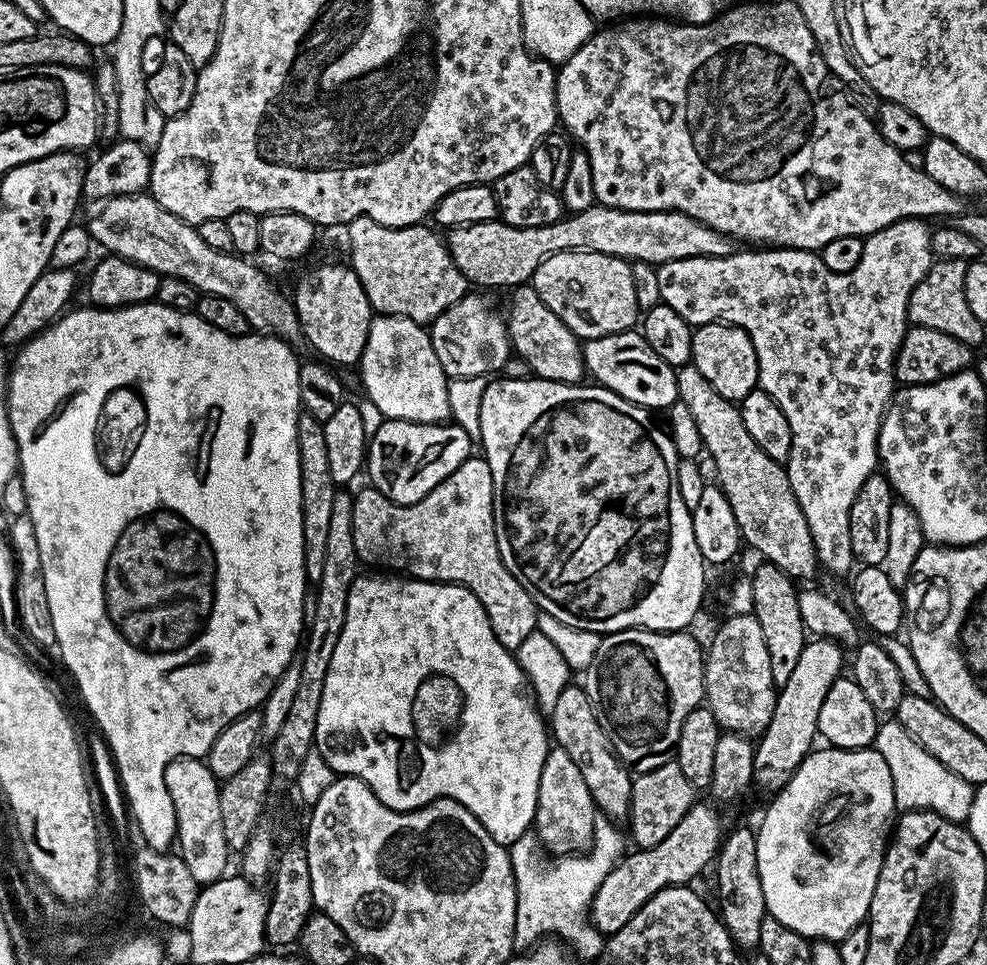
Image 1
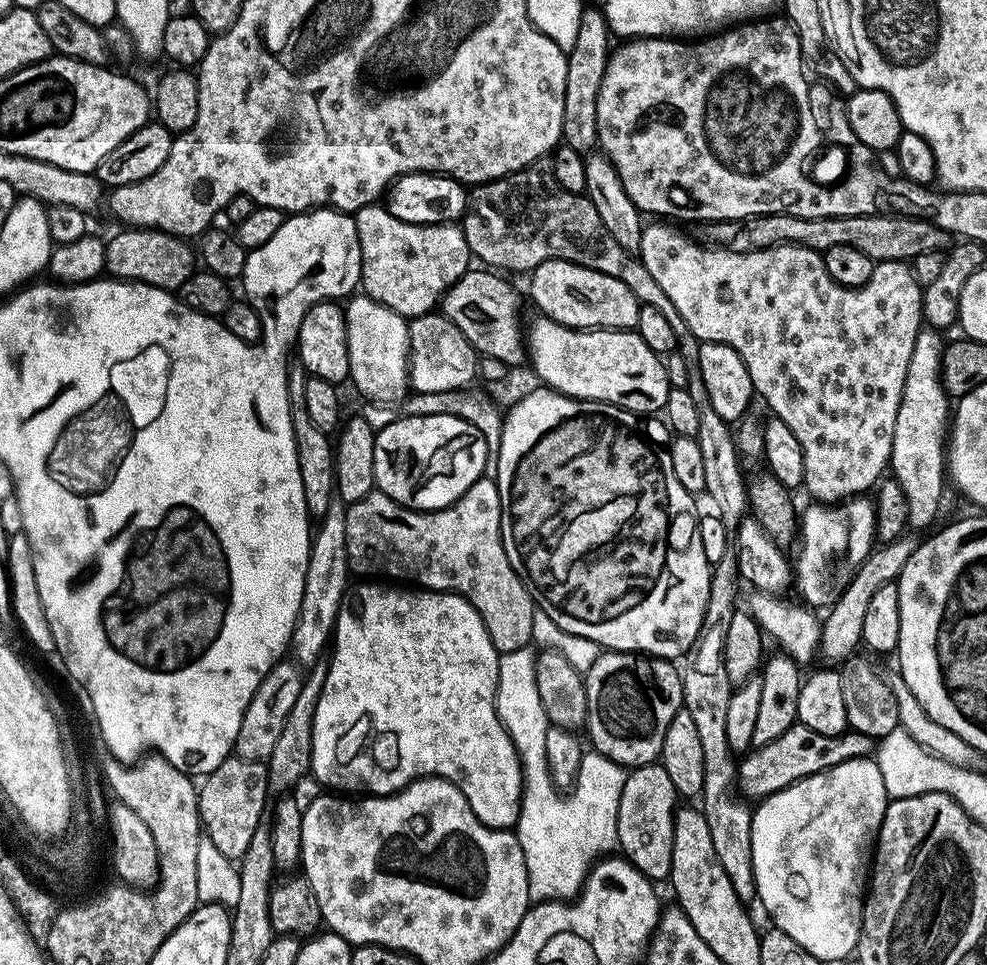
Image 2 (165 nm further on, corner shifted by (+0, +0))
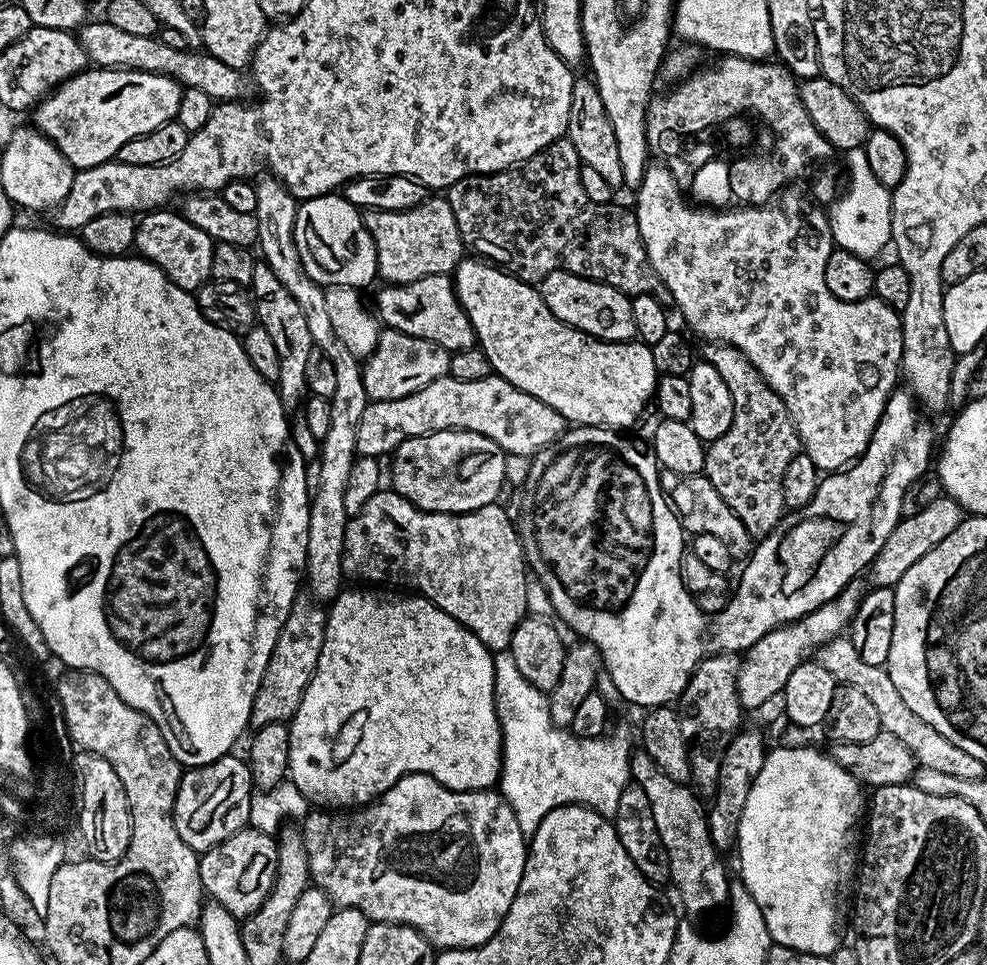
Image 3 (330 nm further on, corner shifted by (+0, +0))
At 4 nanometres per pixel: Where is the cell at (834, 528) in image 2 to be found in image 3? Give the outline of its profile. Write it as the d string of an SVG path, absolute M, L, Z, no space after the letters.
M893 390L888 395L888 401L886 402L886 406L884 407L884 413L882 414L882 418L878 422L878 426L874 426L874 434L870 438L870 442L866 446L866 450L861 454L861 456L857 460L853 460L851 464L848 465L847 468L839 471L833 472L831 474L825 475L823 479L820 481L820 485L818 486L818 490L814 494L814 498L811 500L808 505L804 508L798 508L792 511L789 511L787 515L785 515L784 519L777 524L776 529L772 532L769 532L767 536L763 537L754 547L751 555L748 559L743 563L742 568L744 568L740 580L738 582L738 592L740 596L736 600L736 607L733 606L729 609L730 616L726 616L723 620L715 620L717 618L715 615L709 614L707 611L704 611L697 604L697 597L689 592L686 585L684 585L683 574L681 572L681 564L684 561L686 555L686 536L684 540L684 528L680 523L682 523L681 517L678 515L675 508L672 507L669 497L666 495L666 488L663 488L660 485L660 476L662 477L662 469L659 464L656 463L655 456L652 455L651 451L647 447L639 448L638 445L635 444L632 440L627 440L625 433L623 431L617 430L615 428L599 428L598 426L594 426L593 424L581 424L579 426L572 426L567 429L567 432L560 436L554 441L553 444L548 445L546 448L541 448L539 452L536 453L535 456L531 457L530 463L532 464L528 468L528 477L524 480L524 497L520 500L520 520L518 516L518 531L520 533L520 541L522 542L522 550L524 551L524 562L525 565L530 569L531 575L535 577L535 579L540 580L542 586L546 588L546 593L549 594L550 602L553 603L553 610L555 615L558 617L559 623L561 625L567 625L569 628L572 628L573 631L576 632L577 637L581 641L587 642L589 644L593 644L596 649L600 652L600 659L602 661L603 671L608 672L608 676L612 679L612 684L614 687L620 691L620 696L624 700L629 700L632 704L637 704L638 707L644 708L643 710L651 710L653 708L663 708L665 706L671 705L673 702L679 701L680 695L686 690L686 686L690 682L690 678L692 677L692 672L697 668L704 659L708 656L715 656L717 652L734 652L737 654L743 653L745 648L749 648L750 646L754 646L754 642L758 642L758 638L762 638L766 633L772 632L778 627L781 627L789 622L795 622L797 620L801 620L803 616L808 616L814 610L818 610L818 606L822 606L826 602L830 602L831 600L835 600L837 594L845 588L851 580L857 579L861 575L860 571L867 569L873 558L878 554L878 550L882 550L882 542L886 542L886 538L890 538L890 530L894 530L894 526L896 523L902 519L900 515L900 511L902 510L902 498L906 498L906 490L910 490L910 482L914 482L918 477L923 474L923 472L929 471L930 461L934 456L934 448L932 452L932 428L927 424L926 421L923 420L925 417L922 415L921 409L918 407L913 395L911 392L907 390Z

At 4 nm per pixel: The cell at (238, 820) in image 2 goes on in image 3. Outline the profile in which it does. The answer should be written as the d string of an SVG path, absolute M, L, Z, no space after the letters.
M236 754L220 756L209 764L188 768L180 777L172 821L182 842L198 854L226 842L226 838L249 827L254 785L251 767L241 760Z

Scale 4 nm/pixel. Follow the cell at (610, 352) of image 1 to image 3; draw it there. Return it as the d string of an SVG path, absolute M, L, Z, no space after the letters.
M480 258L461 259L457 264L454 273L454 283L456 285L456 297L460 299L460 304L466 310L466 314L470 318L470 322L474 326L474 334L476 335L476 344L486 354L486 358L490 358L490 366L493 373L500 376L506 382L510 382L514 386L518 386L518 390L526 390L526 394L534 394L534 398L538 398L538 402L546 402L546 406L550 406L554 410L558 410L558 414L562 414L562 418L566 422L573 425L593 424L599 428L615 428L617 430L628 430L628 427L639 418L644 412L644 407L653 403L656 395L656 381L658 373L654 366L654 358L649 345L642 344L636 340L597 340L594 336L588 336L584 332L579 332L576 328L571 328L569 324L564 324L558 318L554 318L554 314L550 314L550 310L546 306L546 302L540 297L539 291L533 285L522 282L518 278L514 278L508 272L501 272L499 268L491 263L485 262Z

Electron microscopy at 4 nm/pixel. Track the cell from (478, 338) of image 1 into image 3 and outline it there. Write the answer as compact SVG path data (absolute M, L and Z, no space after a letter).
M384 328L376 348L362 364L366 394L369 401L402 398L406 394L414 394L414 390L422 390L422 386L430 386L430 382L447 376L449 366L450 354L442 346L438 346L438 342L414 338L393 328Z

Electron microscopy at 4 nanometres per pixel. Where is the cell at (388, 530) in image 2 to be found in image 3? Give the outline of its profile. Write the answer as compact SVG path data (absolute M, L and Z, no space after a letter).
M381 490L358 510L356 516L349 516L348 525L346 526L346 538L344 539L344 549L342 550L342 570L345 577L352 582L364 582L360 580L369 580L367 583L372 586L400 586L396 584L405 584L405 589L415 590L419 595L425 596L434 606L446 610L450 618L454 618L462 626L469 628L484 645L488 647L489 652L495 654L508 649L510 638L514 638L514 630L524 621L524 617L529 615L527 608L526 584L530 579L529 569L524 562L524 551L520 541L520 533L517 525L508 517L508 512L502 506L503 503L497 502L487 504L473 512L425 512L424 509L416 507L409 502L404 496L399 496L395 490Z

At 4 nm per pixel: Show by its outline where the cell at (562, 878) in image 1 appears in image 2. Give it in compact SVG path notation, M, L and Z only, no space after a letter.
M531 647L501 655L496 717L514 742L520 759L520 773L524 776L524 791L520 793L520 813L514 831L526 858L529 897L536 902L567 902L580 895L588 870L598 857L604 858L617 851L618 798L622 798L622 786L628 772L624 765L613 760L586 758L580 763L571 791L565 794L557 788L546 762L546 730L550 725L546 710L542 710L542 698L538 698L533 663Z

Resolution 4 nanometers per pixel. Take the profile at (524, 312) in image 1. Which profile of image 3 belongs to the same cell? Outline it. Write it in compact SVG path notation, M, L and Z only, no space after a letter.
M430 274L409 284L388 284L376 296L375 311L384 328L393 328L414 338L438 342L449 354L476 344L474 326L456 297L456 285L448 274Z

